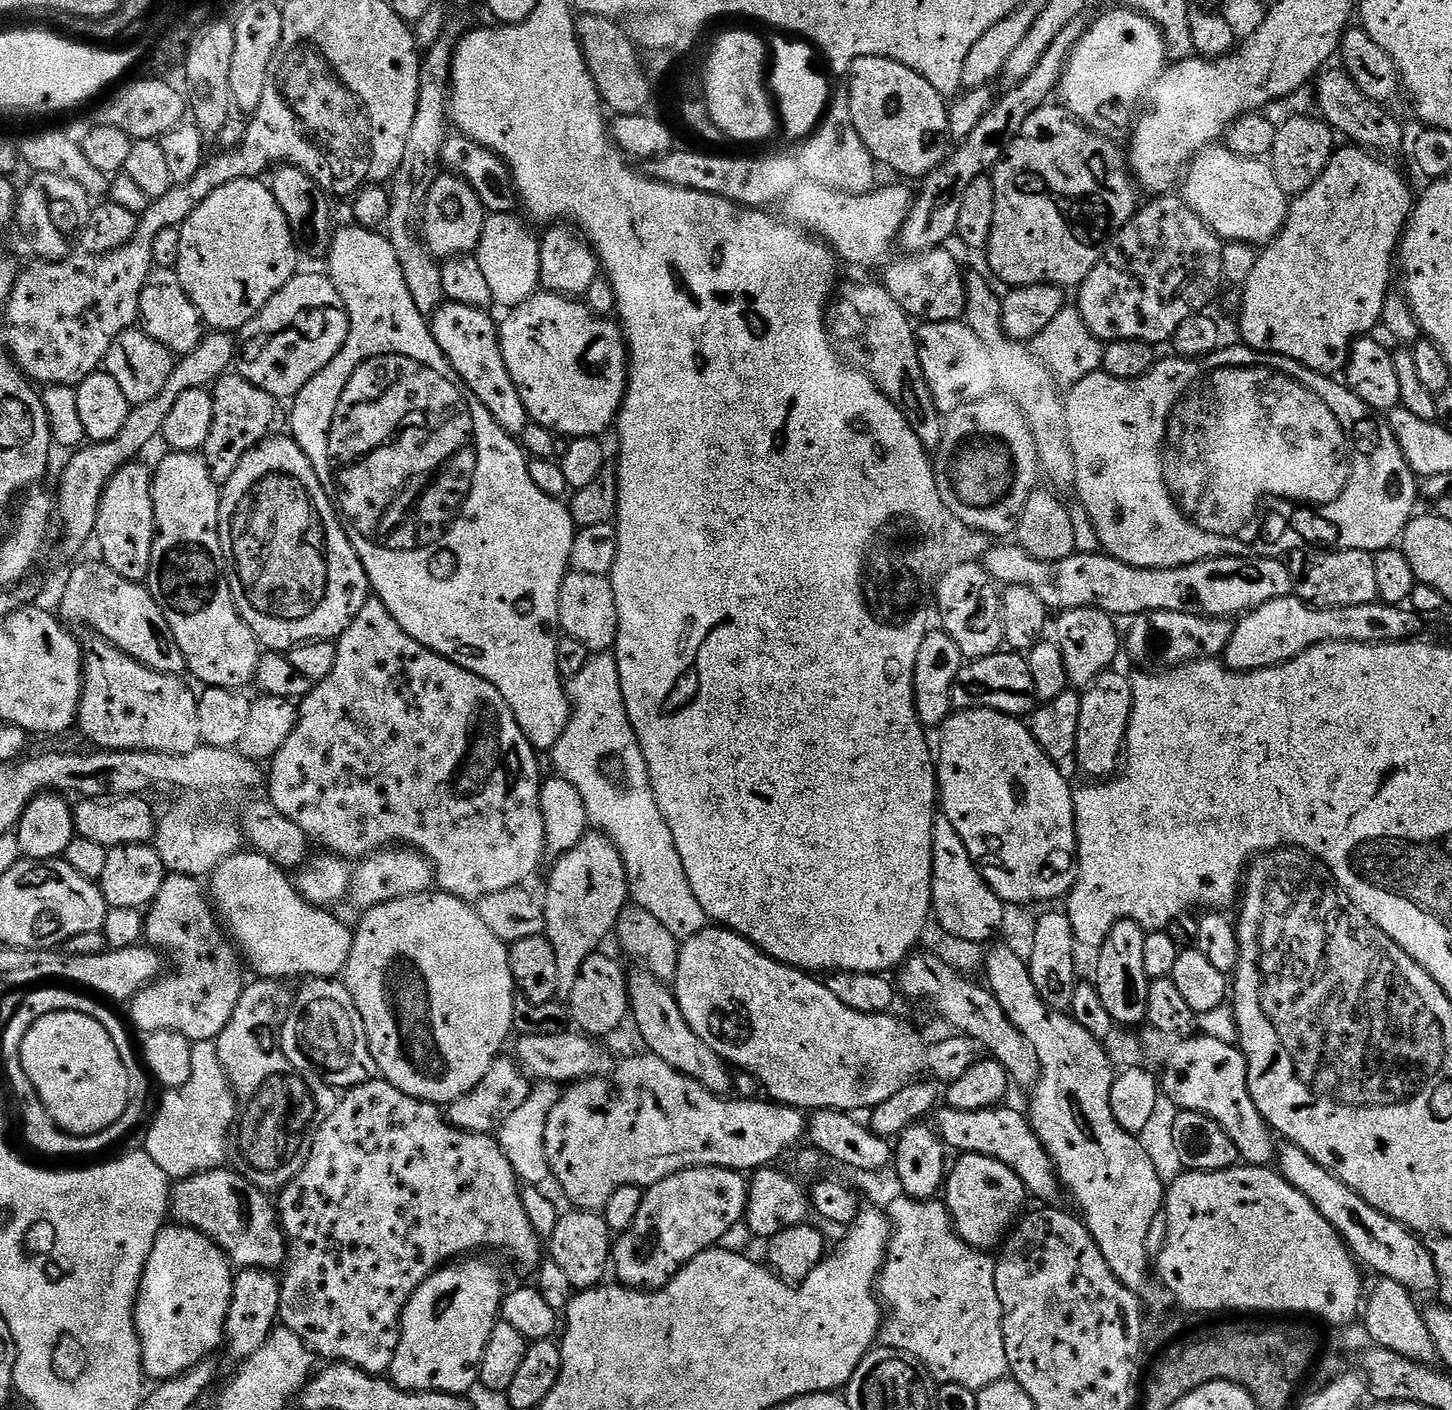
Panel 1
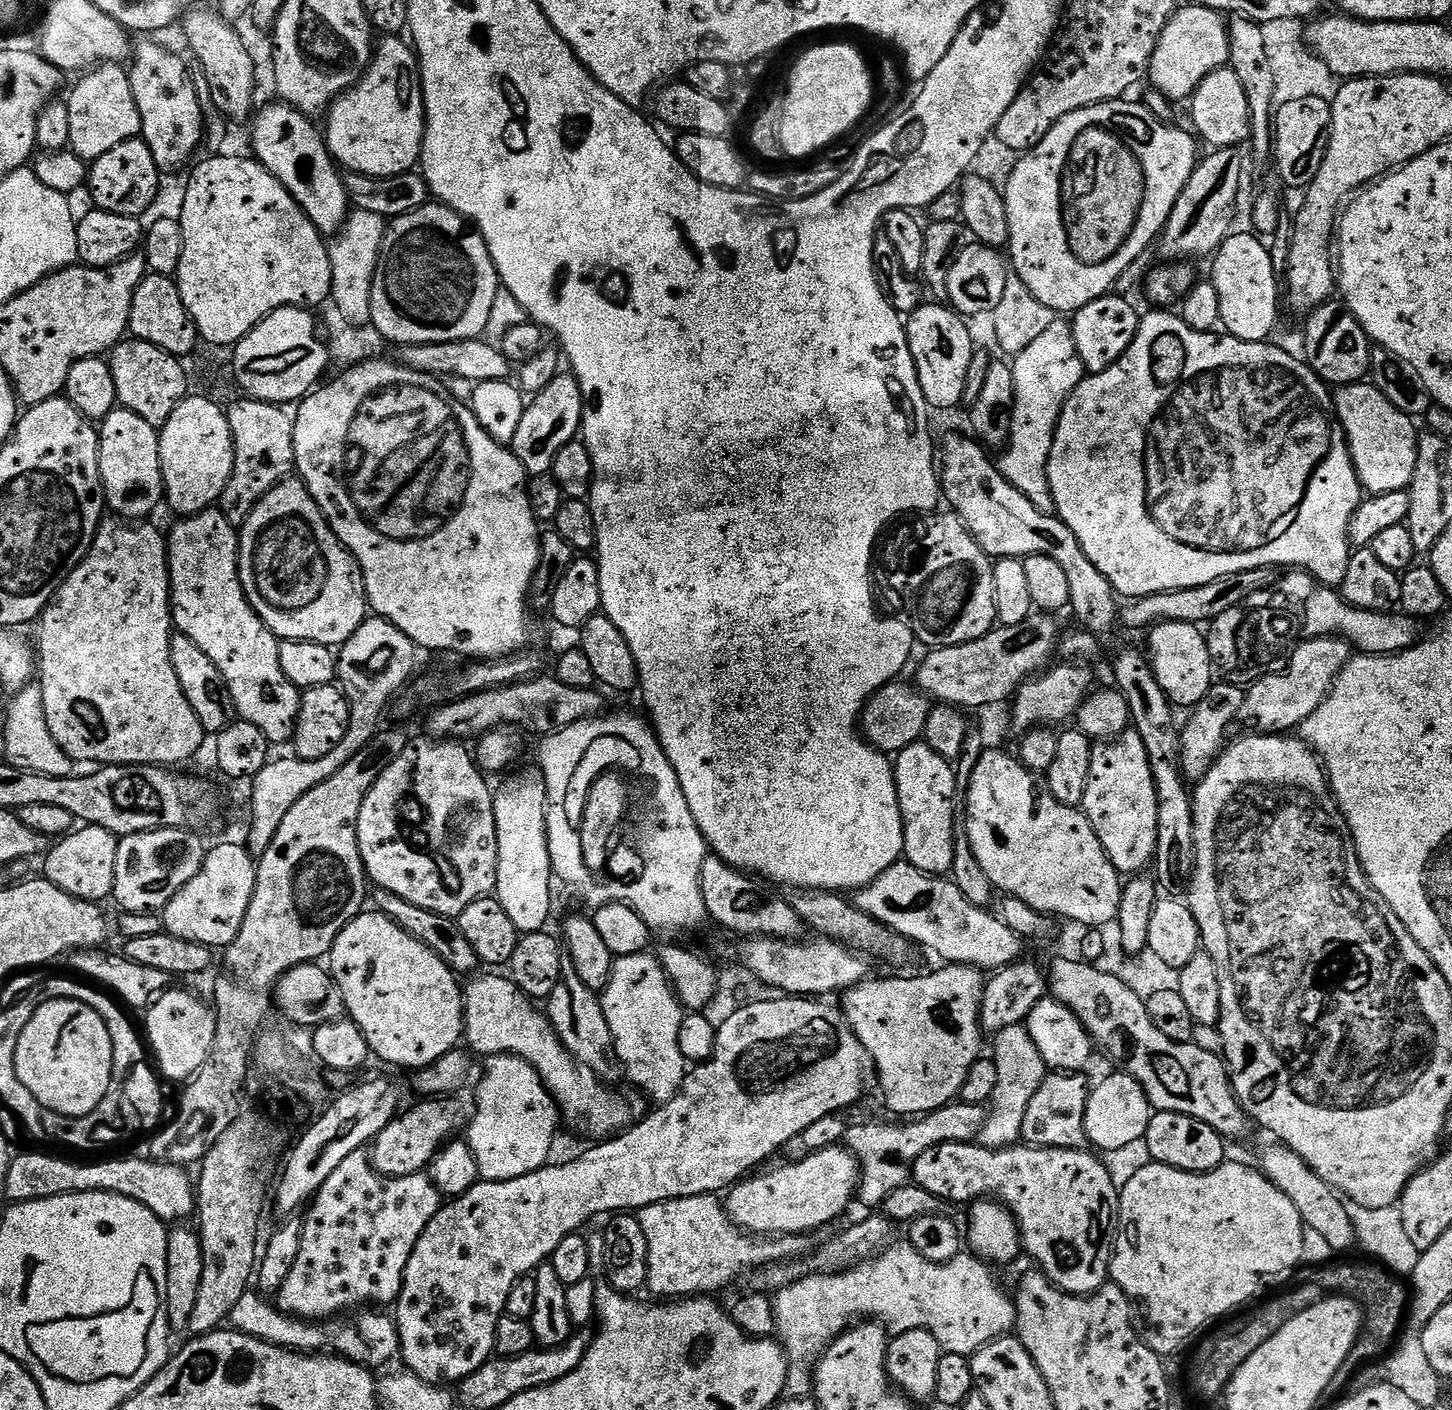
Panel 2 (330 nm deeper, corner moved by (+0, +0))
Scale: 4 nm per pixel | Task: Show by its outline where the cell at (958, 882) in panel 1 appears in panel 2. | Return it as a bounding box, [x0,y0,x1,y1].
[894,742,958,876]

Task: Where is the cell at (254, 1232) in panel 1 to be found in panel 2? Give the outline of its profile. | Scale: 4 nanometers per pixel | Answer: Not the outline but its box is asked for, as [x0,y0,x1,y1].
[3,1152,196,1222]

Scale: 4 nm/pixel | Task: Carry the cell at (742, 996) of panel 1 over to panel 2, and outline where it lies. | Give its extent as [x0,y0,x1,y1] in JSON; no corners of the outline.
[842,964,986,1118]

